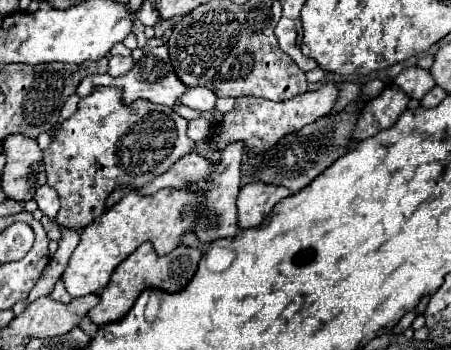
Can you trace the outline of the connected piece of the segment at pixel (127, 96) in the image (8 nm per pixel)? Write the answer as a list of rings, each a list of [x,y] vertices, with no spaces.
[[[156,46],[156,48],[148,50],[148,52],[144,54],[144,58],[140,58],[126,76],[112,78],[112,76],[104,74],[104,76],[94,76],[94,78],[84,78],[76,92],[78,92],[80,96],[88,96],[88,94],[94,92],[94,88],[98,88],[98,86],[114,86],[114,88],[120,88],[120,90],[122,90],[122,102],[124,102],[124,104],[132,104],[134,100],[144,98],[144,100],[150,100],[150,102],[154,102],[154,104],[164,104],[164,106],[180,104],[178,98],[180,98],[182,90],[188,90],[186,86],[182,86],[182,82],[178,82],[178,76],[174,74],[174,70],[172,70],[172,66],[170,66],[166,46]]]

